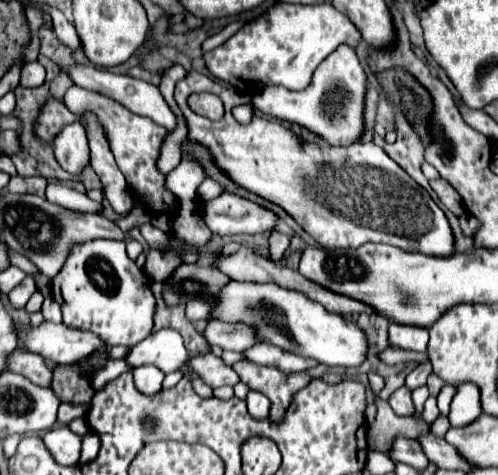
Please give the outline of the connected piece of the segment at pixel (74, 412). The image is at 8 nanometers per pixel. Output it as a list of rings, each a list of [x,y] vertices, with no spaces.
[[[61,403],[57,413],[57,421],[63,423],[70,423],[70,421],[74,420],[75,418],[84,417],[88,405],[70,405],[69,403]]]

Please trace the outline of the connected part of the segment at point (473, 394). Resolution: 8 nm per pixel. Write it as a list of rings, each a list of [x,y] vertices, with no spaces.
[[[470,381],[458,383],[454,387],[456,387],[456,393],[452,397],[452,417],[448,413],[448,419],[452,427],[462,427],[472,423],[482,413],[480,389]]]

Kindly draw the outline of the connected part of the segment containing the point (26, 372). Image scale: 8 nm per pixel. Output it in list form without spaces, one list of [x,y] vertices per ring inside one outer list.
[[[20,347],[14,349],[14,353],[10,353],[10,357],[6,359],[6,369],[28,377],[32,383],[42,385],[42,387],[48,387],[50,379],[52,379],[52,373],[46,367],[42,355],[30,353],[30,351],[20,349]]]

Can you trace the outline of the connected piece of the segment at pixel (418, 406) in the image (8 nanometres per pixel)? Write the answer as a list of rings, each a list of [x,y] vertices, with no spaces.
[[[418,387],[412,391],[412,401],[414,401],[414,415],[420,417],[422,415],[422,405],[428,399],[428,387]]]

